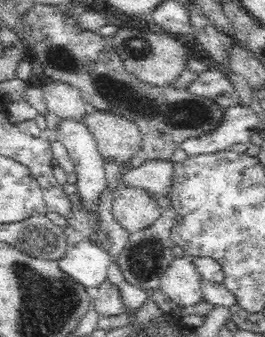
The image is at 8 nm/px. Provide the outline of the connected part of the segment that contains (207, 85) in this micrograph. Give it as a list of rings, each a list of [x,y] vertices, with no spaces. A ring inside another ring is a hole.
[[[222,68],[200,72],[186,90],[188,93],[214,100],[225,110],[240,104],[240,96],[228,80],[226,70]]]

